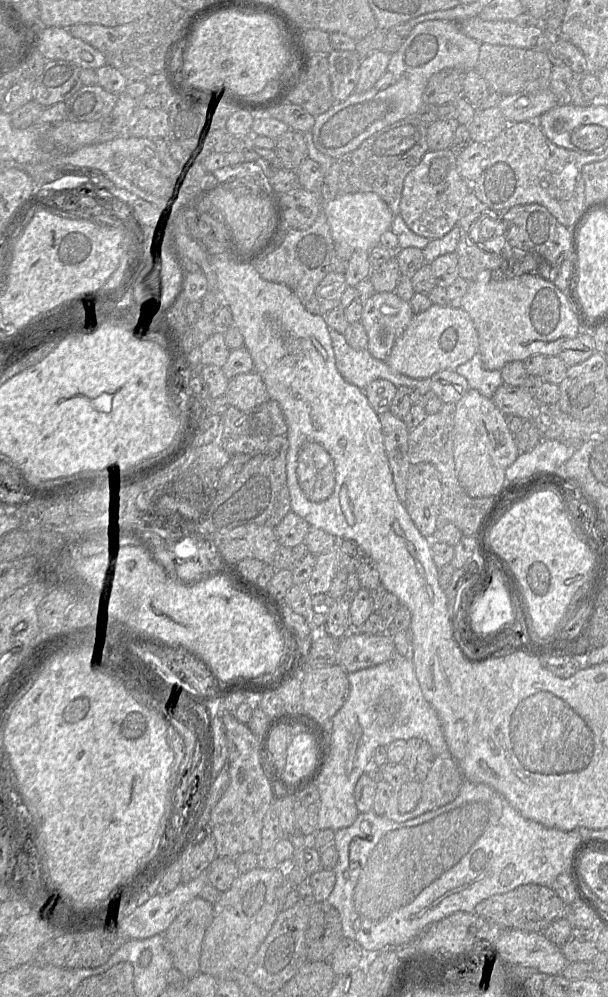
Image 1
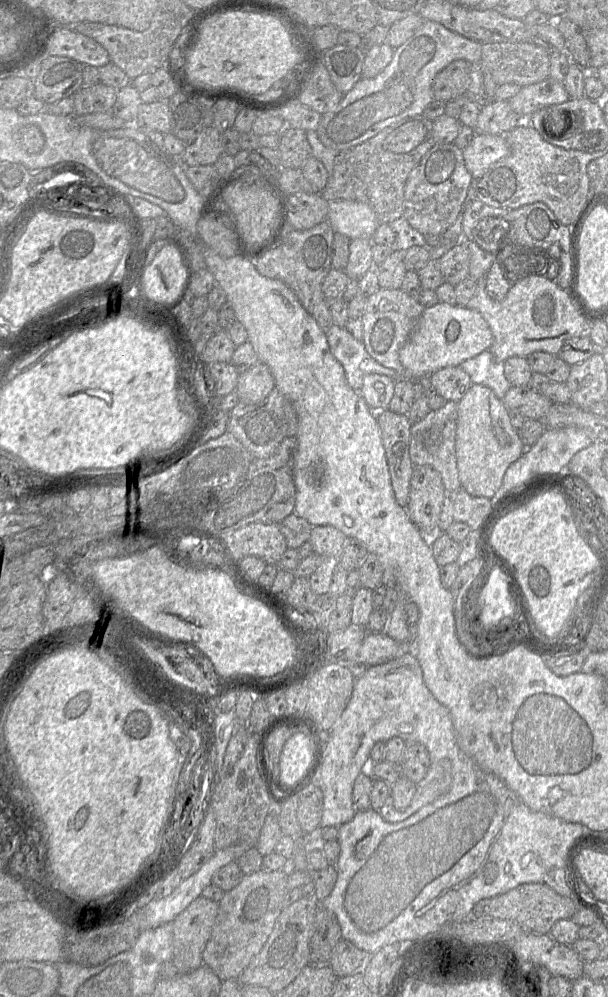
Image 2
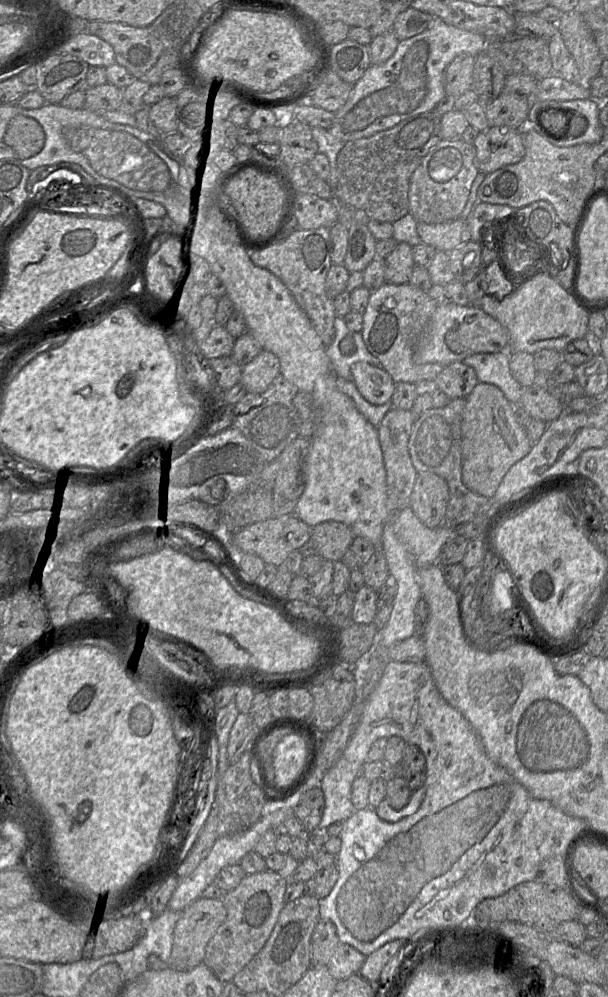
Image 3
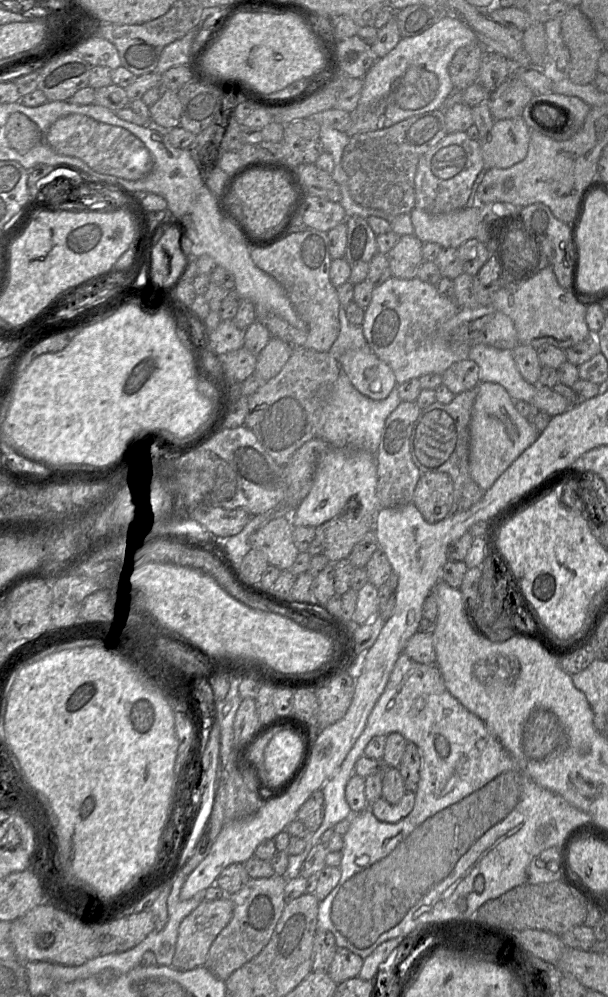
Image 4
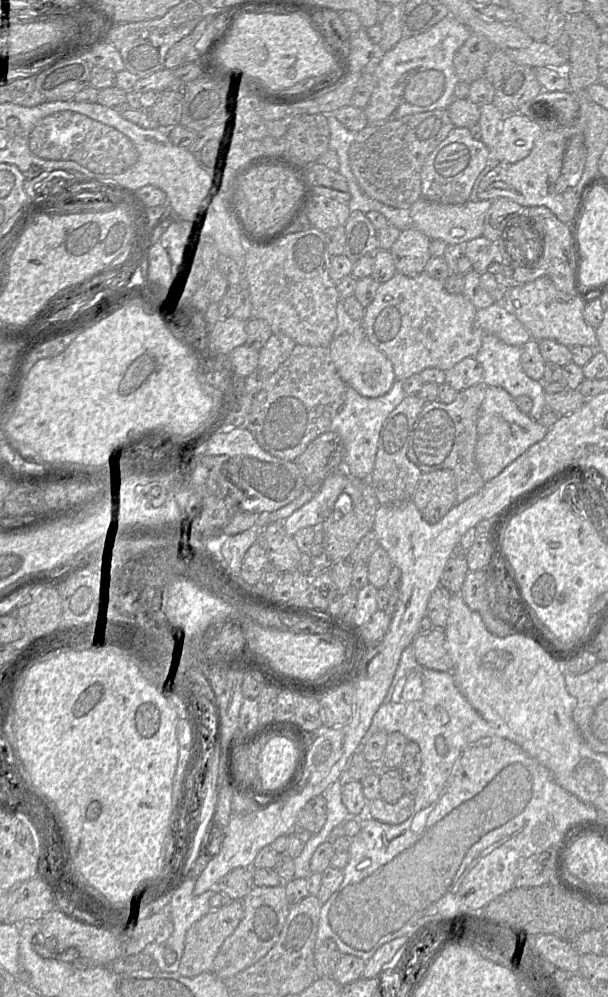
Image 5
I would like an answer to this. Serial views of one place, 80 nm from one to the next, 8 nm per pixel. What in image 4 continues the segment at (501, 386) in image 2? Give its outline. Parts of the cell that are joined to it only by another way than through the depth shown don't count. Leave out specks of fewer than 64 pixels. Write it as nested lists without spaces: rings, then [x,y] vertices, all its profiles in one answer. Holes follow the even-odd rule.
[[[478,344],[470,349],[468,359],[474,361],[479,367],[479,381],[498,383],[503,386],[514,401],[531,403],[536,392],[536,385],[528,383],[519,373],[512,350],[498,349],[485,344]]]

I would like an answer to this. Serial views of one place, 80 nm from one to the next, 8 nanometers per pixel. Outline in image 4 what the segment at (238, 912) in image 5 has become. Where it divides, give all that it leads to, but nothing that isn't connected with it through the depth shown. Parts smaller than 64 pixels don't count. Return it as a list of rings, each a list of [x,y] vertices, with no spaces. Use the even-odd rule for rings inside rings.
[[[231,897],[219,900],[203,900],[180,923],[172,966],[177,970],[189,971],[205,965],[211,944],[230,922],[233,916]]]

